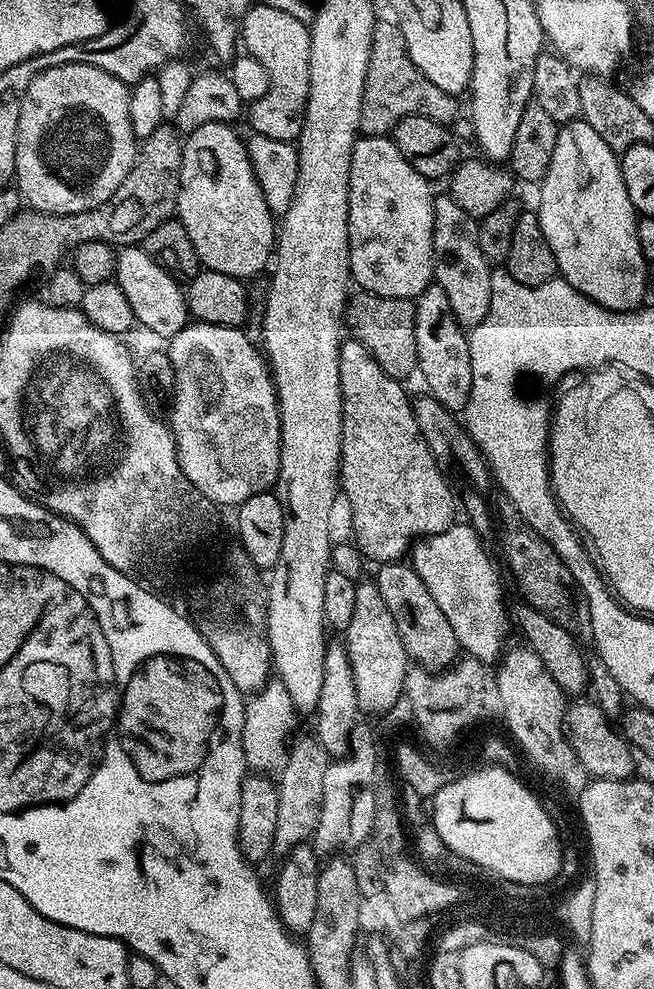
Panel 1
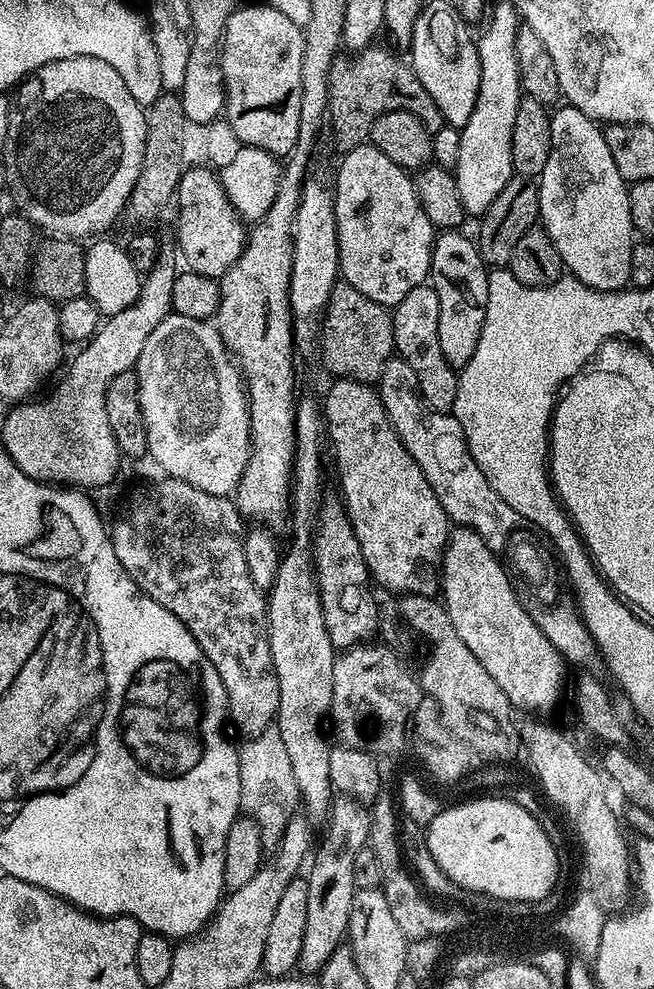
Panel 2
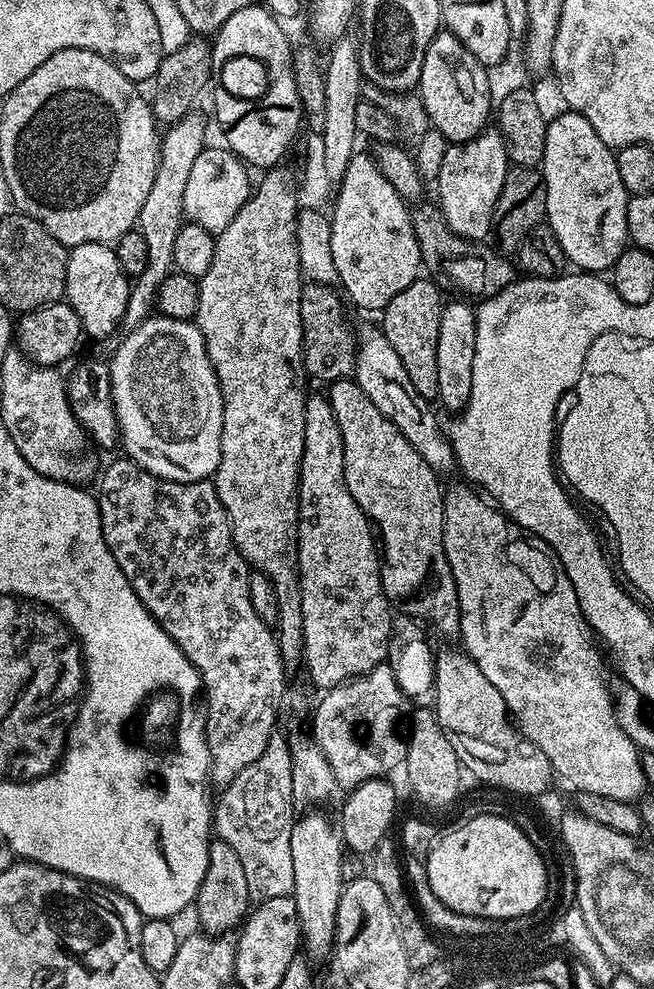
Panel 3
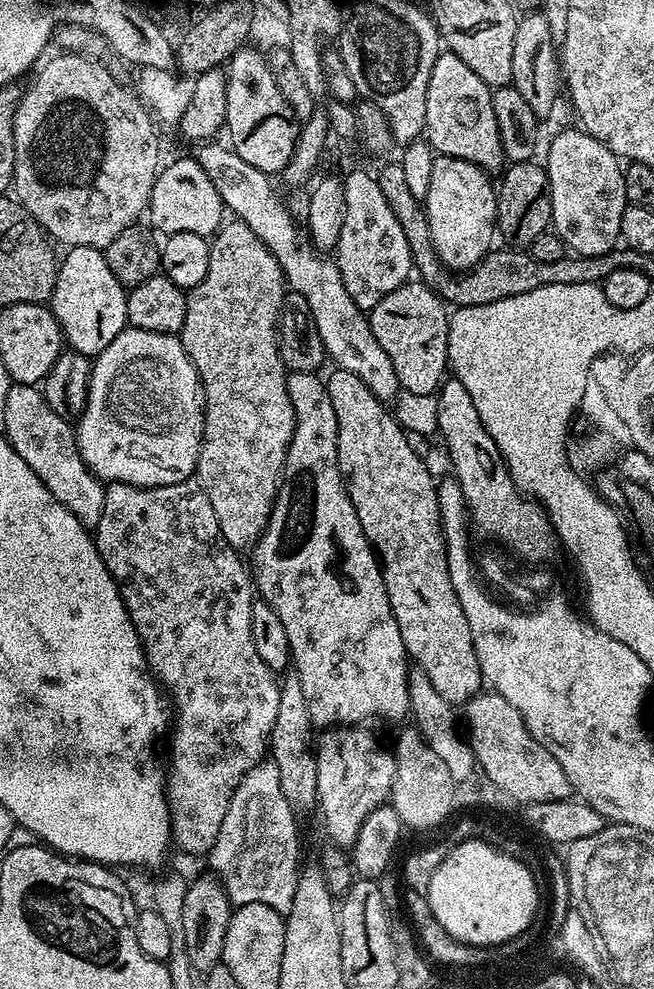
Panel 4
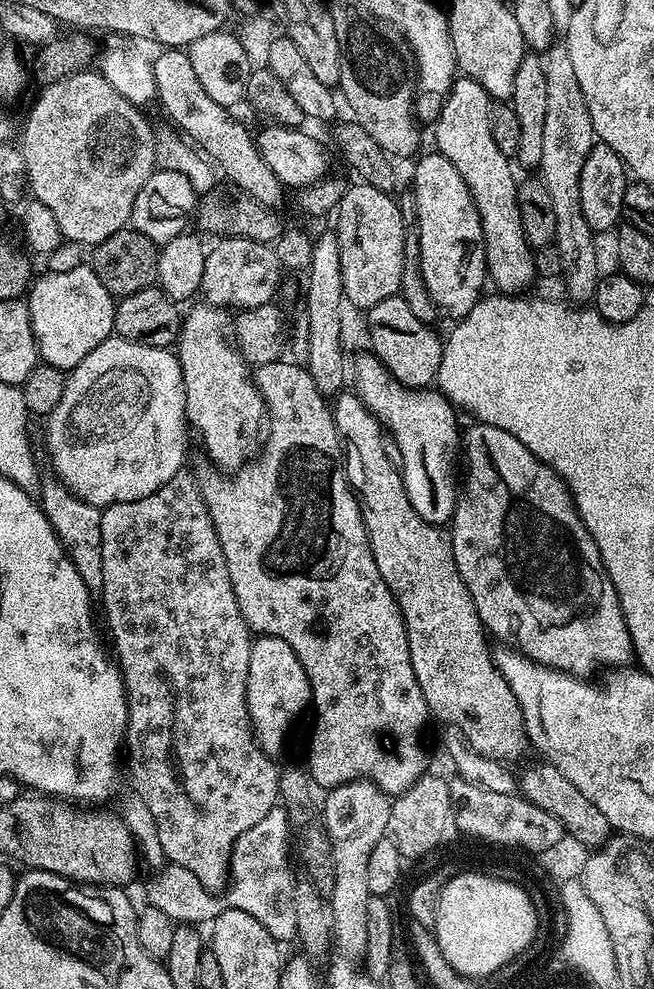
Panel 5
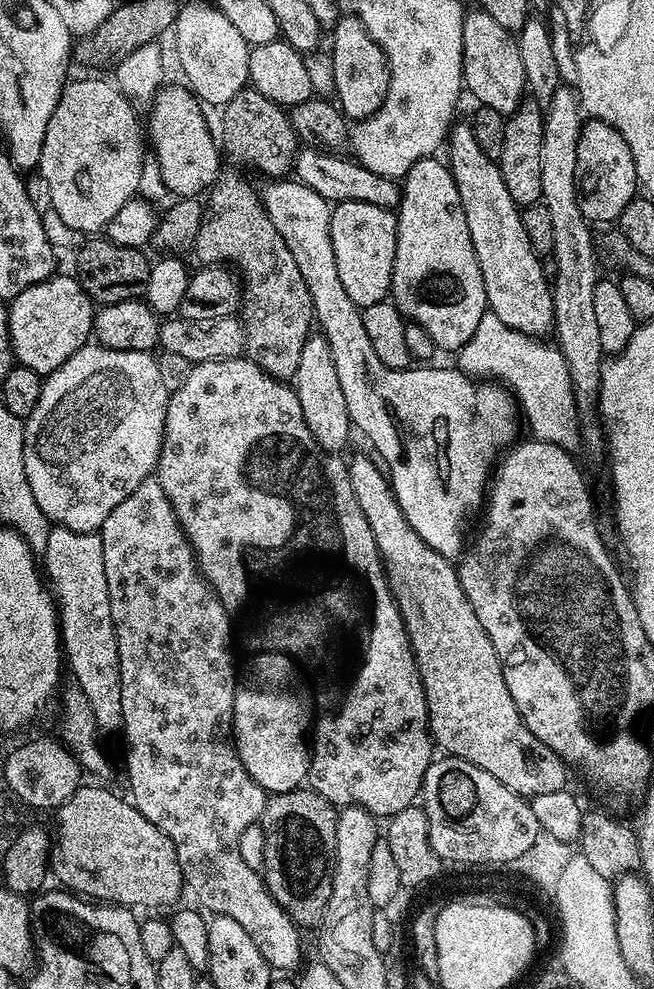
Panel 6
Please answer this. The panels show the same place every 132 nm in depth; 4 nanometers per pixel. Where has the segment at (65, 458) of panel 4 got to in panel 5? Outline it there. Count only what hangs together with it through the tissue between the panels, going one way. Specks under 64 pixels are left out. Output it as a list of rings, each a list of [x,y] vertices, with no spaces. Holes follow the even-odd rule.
[[[55,478],[45,479],[41,483],[38,489],[38,503],[43,508],[50,526],[54,526],[70,562],[74,562],[78,574],[82,574],[82,582],[86,582],[89,592],[99,593],[102,586],[101,509],[78,498]]]

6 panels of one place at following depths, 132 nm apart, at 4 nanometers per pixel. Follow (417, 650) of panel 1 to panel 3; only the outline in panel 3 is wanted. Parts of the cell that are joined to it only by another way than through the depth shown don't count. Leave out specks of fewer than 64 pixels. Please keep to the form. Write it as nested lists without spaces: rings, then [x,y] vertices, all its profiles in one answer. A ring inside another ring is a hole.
[[[459,647],[439,649],[435,653],[436,660],[436,701],[434,711],[450,746],[454,746],[454,754],[458,754],[461,765],[477,776],[481,785],[499,788],[517,798],[523,796],[540,796],[554,781],[552,763],[530,742],[528,737],[521,736],[508,711],[502,694],[498,694],[498,686],[478,670],[478,666],[467,654],[462,654]]]

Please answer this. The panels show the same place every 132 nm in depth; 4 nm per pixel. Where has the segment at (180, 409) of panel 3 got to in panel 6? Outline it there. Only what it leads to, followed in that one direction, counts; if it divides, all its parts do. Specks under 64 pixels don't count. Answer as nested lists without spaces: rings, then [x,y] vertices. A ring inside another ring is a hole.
[[[89,342],[81,346],[77,352],[70,354],[58,370],[47,373],[43,377],[42,395],[38,398],[38,406],[34,406],[34,414],[30,414],[24,421],[24,461],[26,462],[26,482],[30,482],[30,490],[38,506],[42,506],[42,514],[46,514],[49,521],[59,527],[69,528],[75,532],[99,533],[100,527],[106,522],[110,510],[122,502],[122,498],[130,498],[142,482],[155,473],[156,463],[162,450],[164,441],[164,423],[166,422],[166,408],[170,395],[170,384],[164,381],[164,372],[155,360],[152,352],[135,352],[134,350],[114,350],[105,348],[99,342]]]

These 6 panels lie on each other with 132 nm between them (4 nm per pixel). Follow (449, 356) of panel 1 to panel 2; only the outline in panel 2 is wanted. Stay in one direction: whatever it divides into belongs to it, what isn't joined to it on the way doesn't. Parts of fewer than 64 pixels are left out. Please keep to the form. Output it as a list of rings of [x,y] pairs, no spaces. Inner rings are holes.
[[[431,283],[419,284],[414,286],[414,290],[410,290],[410,294],[406,294],[406,298],[402,298],[402,302],[395,304],[390,313],[393,320],[395,355],[405,360],[410,370],[414,370],[424,403],[435,408],[437,412],[448,412],[454,402],[454,394],[458,394],[458,372],[450,366],[450,362],[446,362],[446,354],[442,354],[442,345],[438,342],[438,294]]]

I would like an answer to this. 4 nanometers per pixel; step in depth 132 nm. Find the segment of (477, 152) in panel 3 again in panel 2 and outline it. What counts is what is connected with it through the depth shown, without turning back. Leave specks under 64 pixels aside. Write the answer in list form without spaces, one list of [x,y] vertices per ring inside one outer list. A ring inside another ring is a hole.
[[[515,3],[496,4],[493,8],[491,5],[483,21],[484,29],[478,32],[476,45],[480,55],[478,102],[474,102],[474,114],[470,114],[470,122],[466,122],[460,129],[458,162],[454,169],[458,182],[458,198],[462,198],[462,206],[469,217],[483,217],[490,202],[498,198],[502,186],[506,186],[506,182],[510,182],[514,174],[512,170],[514,114],[518,112],[522,95],[516,61],[516,30],[521,23],[522,17]]]

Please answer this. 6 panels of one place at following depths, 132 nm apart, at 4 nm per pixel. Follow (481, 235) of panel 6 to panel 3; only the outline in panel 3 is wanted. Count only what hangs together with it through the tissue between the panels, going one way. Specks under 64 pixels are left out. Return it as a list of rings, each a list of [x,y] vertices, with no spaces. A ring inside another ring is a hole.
[[[437,32],[430,46],[426,46],[418,95],[428,115],[429,125],[437,128],[449,142],[464,144],[489,127],[494,112],[494,96],[492,100],[488,72],[489,69],[480,64],[452,32]]]

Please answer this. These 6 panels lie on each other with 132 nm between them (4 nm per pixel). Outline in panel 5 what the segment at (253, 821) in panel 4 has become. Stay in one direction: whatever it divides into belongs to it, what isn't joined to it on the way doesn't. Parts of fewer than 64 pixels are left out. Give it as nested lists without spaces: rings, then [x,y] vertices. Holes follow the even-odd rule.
[[[277,806],[270,810],[270,814],[266,814],[266,818],[262,818],[262,822],[250,826],[250,830],[246,830],[238,838],[238,842],[232,844],[229,882],[222,895],[204,889],[194,874],[190,874],[182,866],[169,863],[159,869],[160,876],[149,882],[146,888],[147,905],[162,911],[173,923],[193,926],[211,923],[228,908],[245,910],[251,917],[257,918],[279,943],[293,941],[297,934],[294,901],[296,878],[295,875],[292,876],[293,861],[290,859],[290,844],[288,848],[288,828],[290,829],[288,809]]]

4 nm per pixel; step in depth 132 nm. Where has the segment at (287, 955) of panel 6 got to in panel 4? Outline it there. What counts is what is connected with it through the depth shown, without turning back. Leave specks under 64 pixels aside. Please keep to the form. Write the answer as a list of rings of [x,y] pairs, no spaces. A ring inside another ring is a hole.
[[[195,478],[157,488],[139,488],[129,484],[109,483],[104,489],[102,518],[98,518],[96,523],[94,539],[102,562],[106,562],[106,570],[110,570],[122,594],[122,602],[130,614],[130,622],[134,622],[134,630],[138,634],[140,644],[144,647],[148,667],[152,669],[152,674],[156,677],[161,689],[170,697],[170,704],[174,709],[174,719],[170,724],[172,749],[168,752],[168,760],[166,756],[166,791],[168,809],[172,815],[172,839],[175,847],[180,847],[182,851],[189,852],[192,856],[207,857],[212,851],[214,842],[220,837],[222,818],[226,818],[226,810],[230,806],[232,795],[236,793],[236,787],[258,765],[265,763],[270,752],[274,718],[278,715],[280,680],[277,673],[273,672],[270,666],[266,666],[266,662],[262,662],[262,654],[258,654],[258,649],[254,646],[254,633],[250,631],[254,585],[249,569],[245,561],[244,564],[240,561],[241,553],[226,542],[218,526],[218,518],[214,518],[214,506],[210,506],[210,498],[206,498],[200,481]]]

